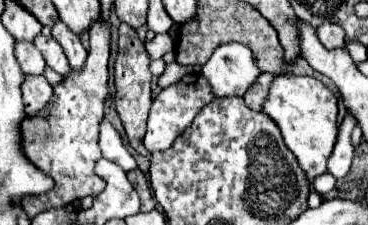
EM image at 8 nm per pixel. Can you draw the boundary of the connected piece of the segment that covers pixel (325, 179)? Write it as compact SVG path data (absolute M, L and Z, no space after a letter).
M321 174L315 178L313 182L313 190L317 190L319 194L327 194L335 188L335 178L331 174Z

